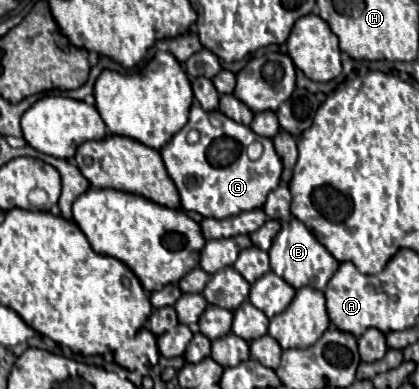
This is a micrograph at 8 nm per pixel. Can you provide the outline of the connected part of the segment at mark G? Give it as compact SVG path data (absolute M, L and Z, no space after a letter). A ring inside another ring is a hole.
M198 102L192 104L186 126L170 138L160 154L168 176L178 188L182 208L198 212L204 218L228 218L250 208L262 208L268 192L280 184L282 160L276 154L272 140L254 134L248 126L234 122L220 110L206 112ZM212 120L218 120L220 124L214 126ZM252 142L264 146L264 152L256 162L250 162L246 156L246 148Z

